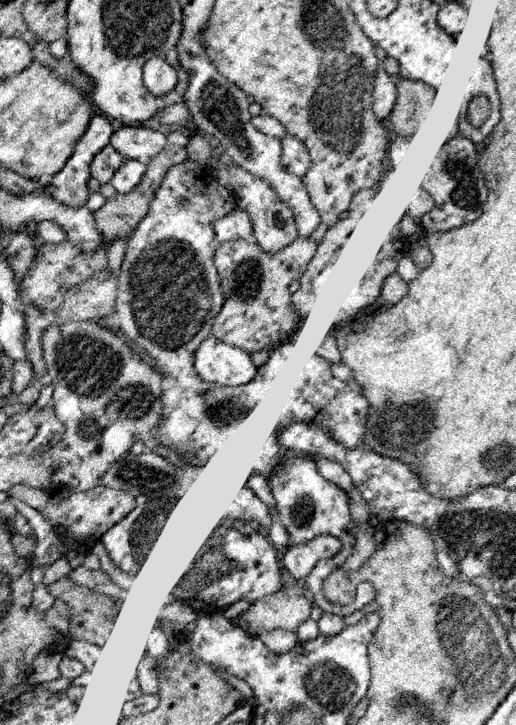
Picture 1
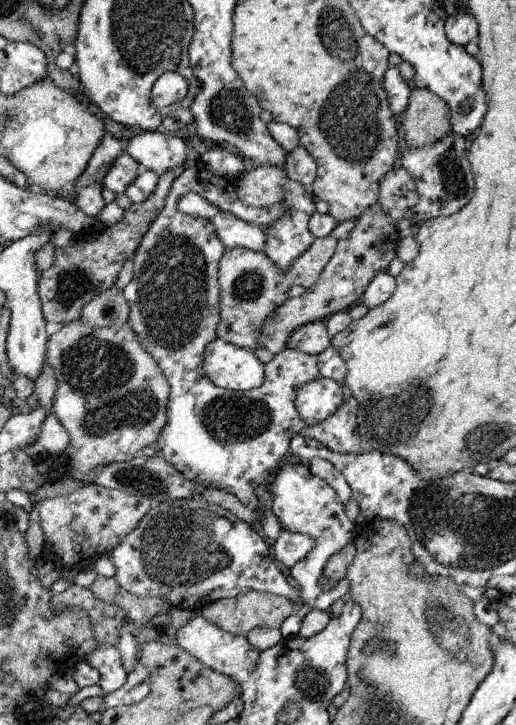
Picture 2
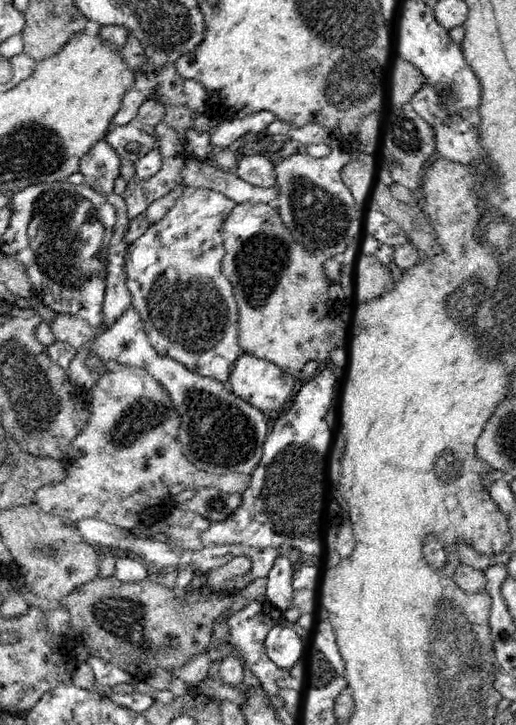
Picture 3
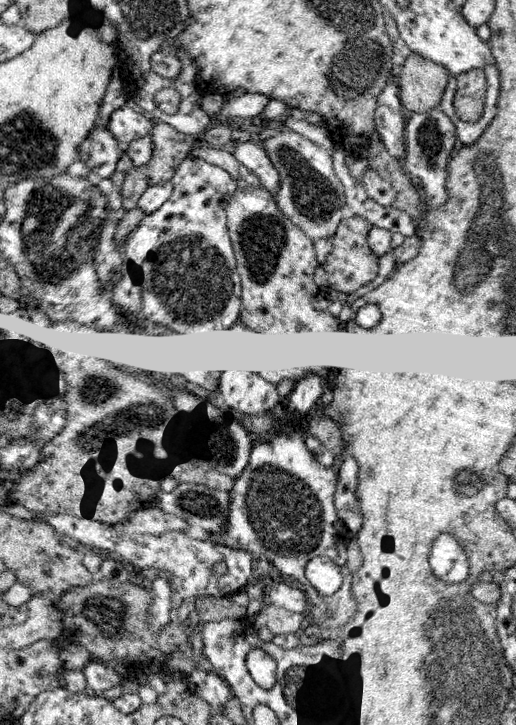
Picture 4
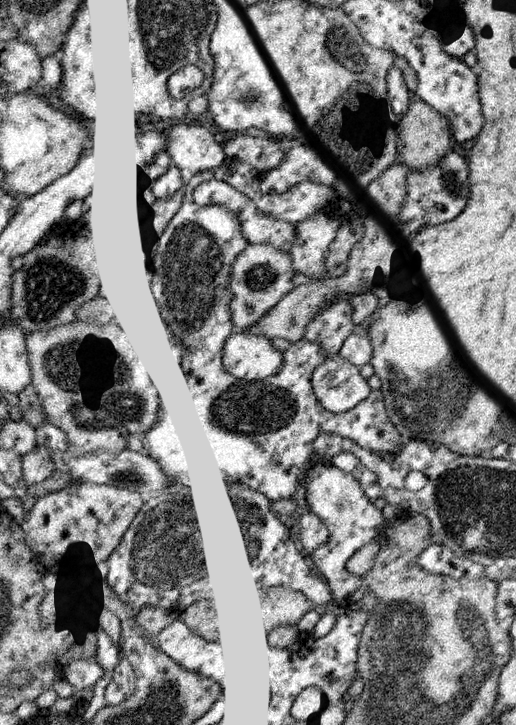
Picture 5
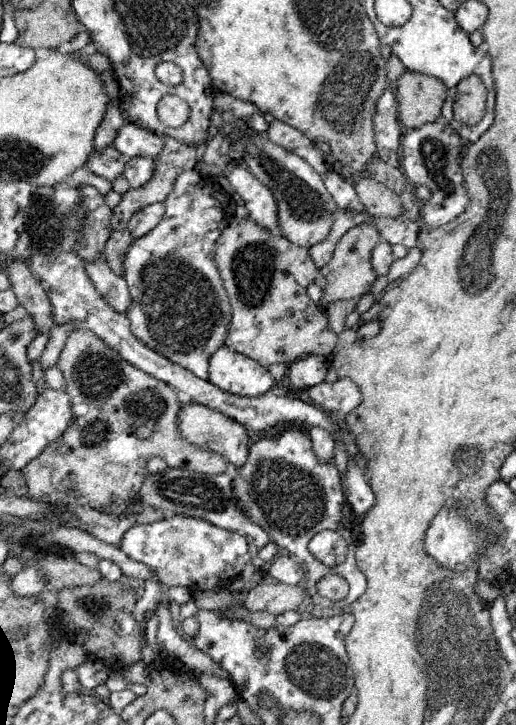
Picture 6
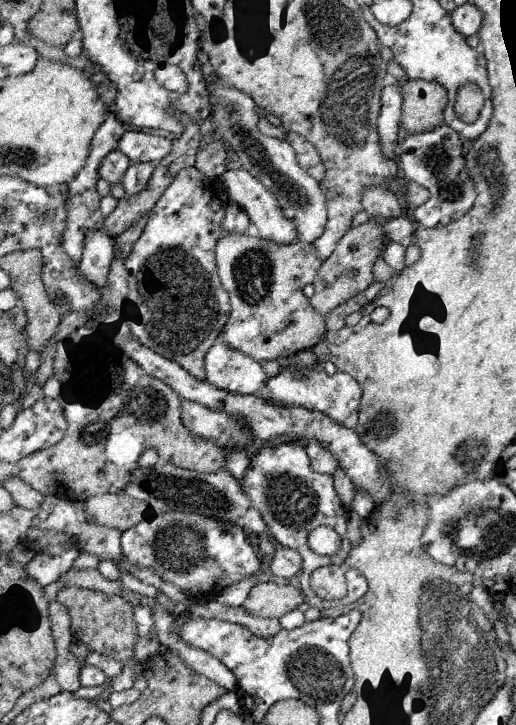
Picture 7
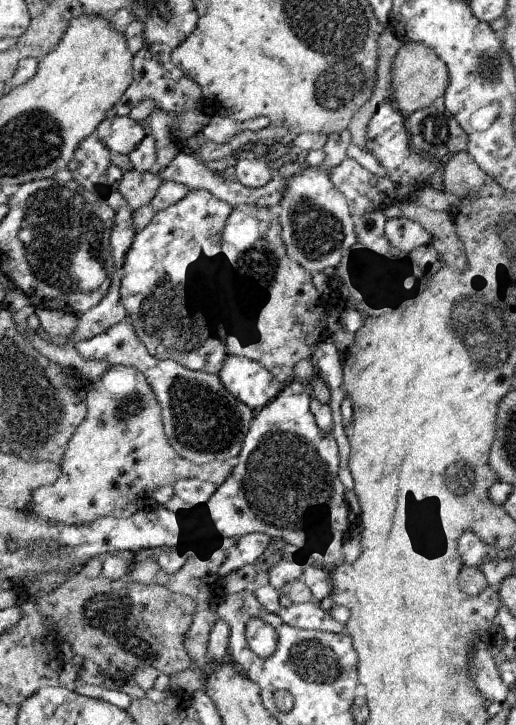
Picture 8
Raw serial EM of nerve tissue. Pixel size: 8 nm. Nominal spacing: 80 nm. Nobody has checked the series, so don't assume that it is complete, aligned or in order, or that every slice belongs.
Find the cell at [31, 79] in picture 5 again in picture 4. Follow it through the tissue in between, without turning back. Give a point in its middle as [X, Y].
[16, 40]

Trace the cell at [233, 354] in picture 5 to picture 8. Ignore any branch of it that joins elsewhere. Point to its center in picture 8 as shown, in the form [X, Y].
[254, 385]

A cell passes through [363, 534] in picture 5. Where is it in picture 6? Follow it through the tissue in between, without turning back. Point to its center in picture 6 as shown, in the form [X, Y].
[284, 487]

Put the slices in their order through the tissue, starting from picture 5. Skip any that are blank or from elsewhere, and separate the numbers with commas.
5, 2, 1, 7, 6, 4, 3, 8

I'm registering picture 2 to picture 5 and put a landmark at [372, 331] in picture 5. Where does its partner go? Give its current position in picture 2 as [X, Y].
[346, 346]

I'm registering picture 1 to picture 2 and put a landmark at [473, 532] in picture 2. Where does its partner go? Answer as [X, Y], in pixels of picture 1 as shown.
[494, 543]

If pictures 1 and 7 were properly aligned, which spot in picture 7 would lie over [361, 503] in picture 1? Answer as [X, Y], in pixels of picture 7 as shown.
[350, 497]

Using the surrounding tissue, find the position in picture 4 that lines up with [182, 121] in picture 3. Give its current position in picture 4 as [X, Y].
[171, 102]

